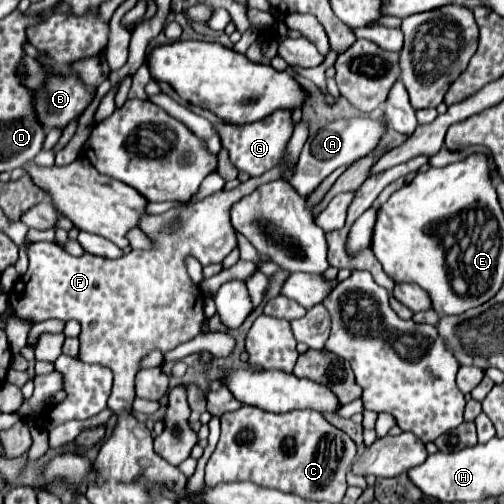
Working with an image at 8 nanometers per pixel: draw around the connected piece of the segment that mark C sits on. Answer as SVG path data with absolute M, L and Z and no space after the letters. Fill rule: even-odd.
M243 405L237 411L223 413L221 437L207 461L205 483L251 481L261 487L273 487L295 493L303 499L339 503L347 491L345 473L355 457L355 443L349 435L325 421L317 411L269 413L259 407Z

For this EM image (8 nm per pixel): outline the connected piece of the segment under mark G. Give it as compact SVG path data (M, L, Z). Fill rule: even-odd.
M277 109L269 117L257 123L251 123L247 127L235 127L225 123L217 123L215 127L221 135L223 147L229 151L229 157L239 167L239 171L245 171L251 177L257 177L267 169L275 167L275 163L281 163L283 151L287 147L287 139L291 139L291 133L293 133L293 119L291 119L291 111Z

